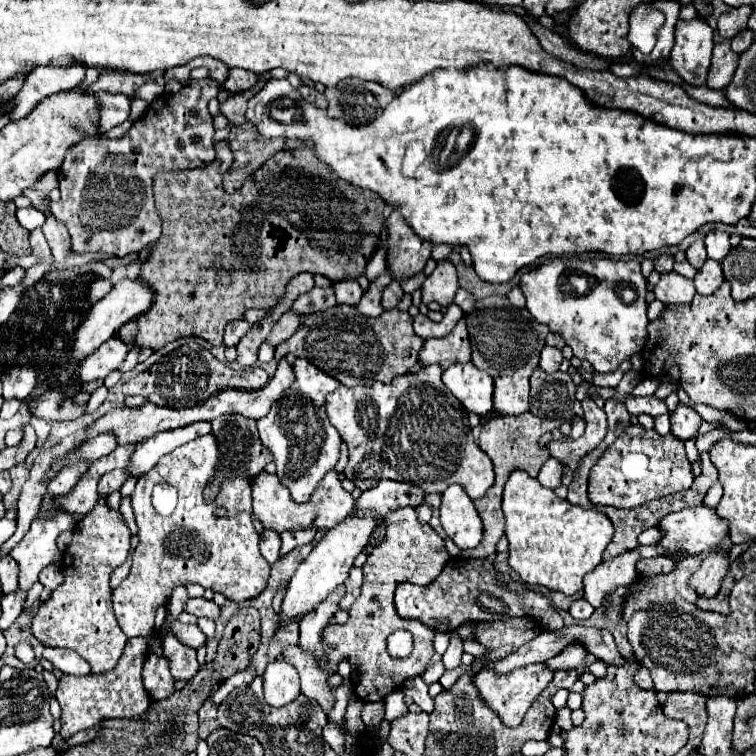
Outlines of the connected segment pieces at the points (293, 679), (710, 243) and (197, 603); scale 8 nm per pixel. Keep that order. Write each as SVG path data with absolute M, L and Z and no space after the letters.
M271 661L263 673L265 701L271 707L283 707L299 695L299 675L285 661Z
M711 231L711 233L707 233L705 247L707 247L707 257L709 259L721 261L729 253L729 249L731 249L729 233L725 233L725 231Z
M189 599L185 605L187 613L193 613L195 617L209 617L209 619L217 619L221 615L221 607L215 601L209 599Z

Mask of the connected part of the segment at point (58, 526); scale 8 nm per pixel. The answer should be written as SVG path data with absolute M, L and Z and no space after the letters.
M61 511L55 513L51 519L41 517L41 513L35 517L29 533L9 553L19 566L18 582L21 589L29 591L37 583L39 573L49 563L59 561L61 553L59 553L55 541L63 531L73 529L73 527L75 527L73 517L69 517L67 513L61 513Z

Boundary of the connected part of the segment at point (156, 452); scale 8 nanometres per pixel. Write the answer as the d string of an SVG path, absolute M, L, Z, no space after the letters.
M197 421L193 425L185 425L181 429L171 429L165 433L157 433L155 437L149 437L141 443L137 443L135 453L131 455L131 465L129 465L129 473L133 475L143 475L149 469L153 469L153 465L157 465L157 461L167 455L169 451L173 451L175 447L193 441L199 435L207 435L211 433L211 423L209 421Z

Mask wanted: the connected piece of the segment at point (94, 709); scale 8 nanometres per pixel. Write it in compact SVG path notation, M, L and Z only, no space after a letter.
M133 637L127 641L123 655L119 659L119 663L115 665L115 669L107 671L107 673L89 673L85 677L75 677L75 675L63 675L59 679L59 687L57 687L57 701L61 705L61 737L67 739L71 735L75 735L77 731L83 729L91 729L91 725L101 723L103 719L141 719L149 705L151 705L151 697L145 691L143 685L143 663L147 657L147 639L145 637Z

